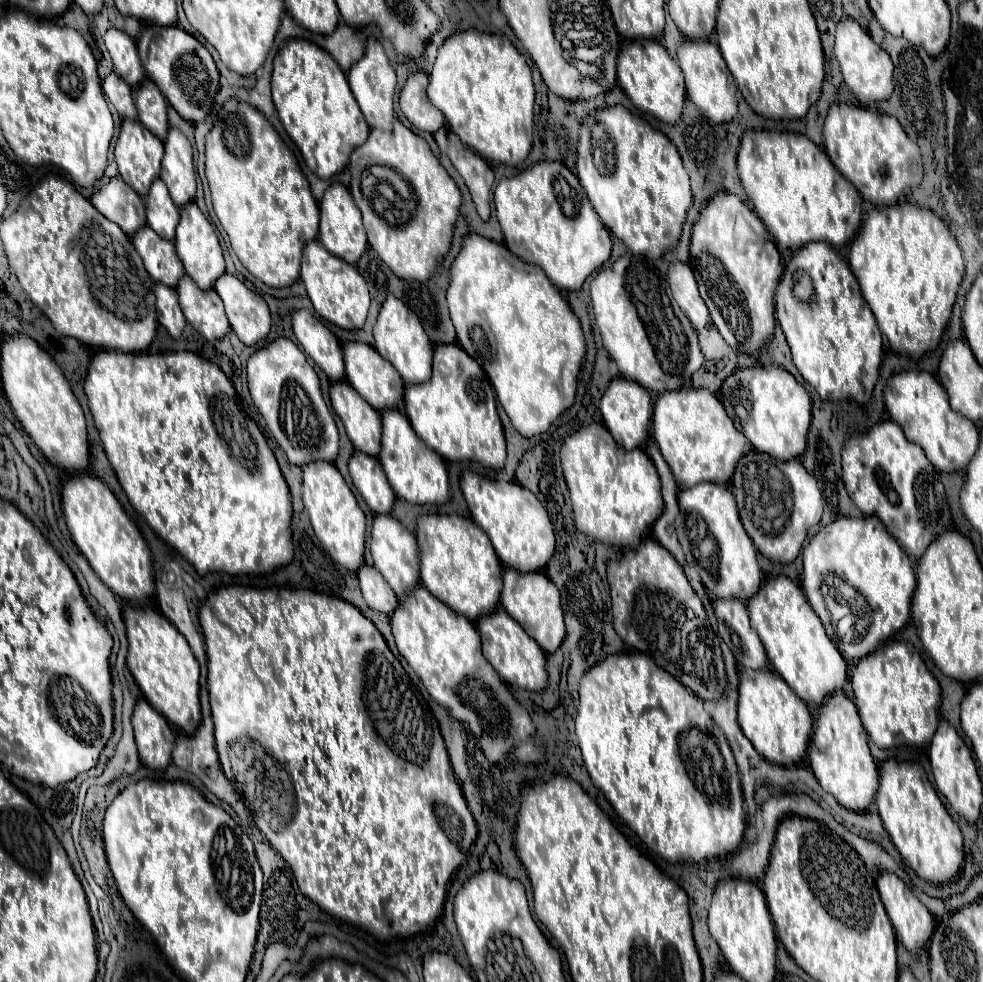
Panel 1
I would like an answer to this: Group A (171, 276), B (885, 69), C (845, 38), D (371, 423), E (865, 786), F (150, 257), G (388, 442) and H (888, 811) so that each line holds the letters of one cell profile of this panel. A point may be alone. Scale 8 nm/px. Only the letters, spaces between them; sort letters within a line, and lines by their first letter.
A F
B C
D
E
G
H

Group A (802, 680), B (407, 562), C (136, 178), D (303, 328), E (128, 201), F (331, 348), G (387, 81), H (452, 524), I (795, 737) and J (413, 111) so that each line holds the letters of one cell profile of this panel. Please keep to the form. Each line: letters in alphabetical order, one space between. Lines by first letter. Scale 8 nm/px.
A
B
C
D F
E
G
H
I
J

